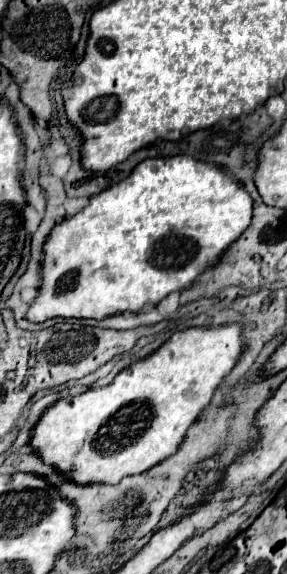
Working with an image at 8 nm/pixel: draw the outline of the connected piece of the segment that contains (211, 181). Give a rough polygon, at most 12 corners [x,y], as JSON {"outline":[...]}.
{"outline":[[146,158],[44,244],[26,318],[140,312],[250,226],[222,166]]}

